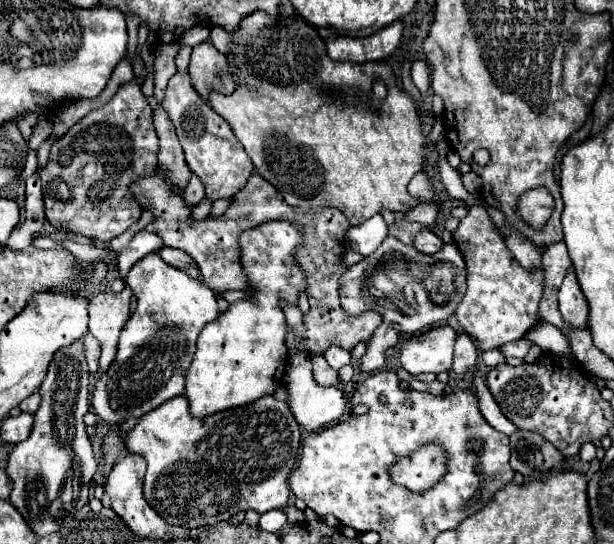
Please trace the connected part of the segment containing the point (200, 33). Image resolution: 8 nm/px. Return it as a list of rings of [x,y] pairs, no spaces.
[[[195,26],[195,28],[189,28],[189,30],[183,34],[181,44],[193,46],[193,44],[205,42],[207,38],[209,38],[209,26]]]

